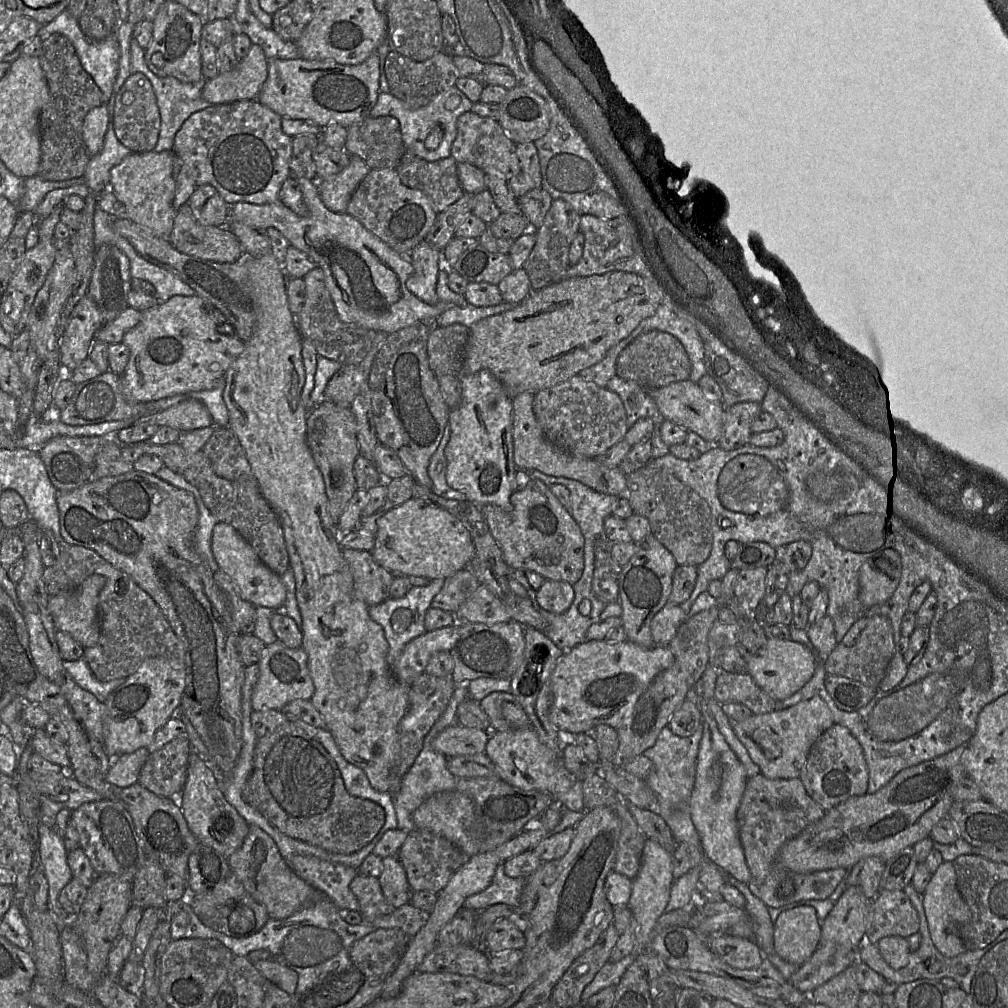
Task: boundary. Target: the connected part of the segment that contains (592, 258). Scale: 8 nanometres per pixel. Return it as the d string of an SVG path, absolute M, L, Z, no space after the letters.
M587 214L581 215L579 232L584 235L582 256L575 265L570 266L564 272L563 279L623 271L638 274L649 283L656 281L645 262L640 239L628 216L622 215L614 219L601 219Z

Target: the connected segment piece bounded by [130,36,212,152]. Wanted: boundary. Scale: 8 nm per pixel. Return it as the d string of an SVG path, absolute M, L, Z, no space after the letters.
M133 36L130 41L130 72L131 74L138 72L143 73L149 79L156 96L160 112L160 133L154 150L156 152L162 152L165 150L171 151L173 150L175 135L181 128L184 121L188 119L191 114L212 105L210 102L204 100L201 94L207 80L202 79L195 83L184 83L172 76L159 77L148 68L144 54L145 50L139 46L137 40Z

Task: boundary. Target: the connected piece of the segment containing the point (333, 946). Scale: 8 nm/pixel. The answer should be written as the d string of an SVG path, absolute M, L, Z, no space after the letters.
M324 894L315 903L295 912L290 917L277 920L269 918L263 928L247 938L234 938L214 931L205 926L193 913L185 910L190 917L189 924L181 926L172 923L172 940L182 938L216 939L227 947L234 956L246 956L251 951L264 949L269 951L271 959L289 967L298 974L295 994L302 994L323 981L327 976L346 970L352 966L349 951L352 944L373 932L375 928L362 921L359 925L350 925L342 918L342 912Z

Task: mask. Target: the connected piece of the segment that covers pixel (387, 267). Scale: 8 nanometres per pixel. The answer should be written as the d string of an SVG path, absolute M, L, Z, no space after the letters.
M296 178L296 180L301 187L303 200L308 208L307 216L297 215L280 200L266 204L241 201L230 205L230 220L263 229L274 227L289 241L290 245L306 253L322 269L326 286L338 316L343 322L391 334L416 322L434 324L438 316L451 307L456 307L440 300L430 305L412 294L406 286L406 281L414 272L409 256L397 253L347 212L330 211L320 198L317 181L307 178Z

